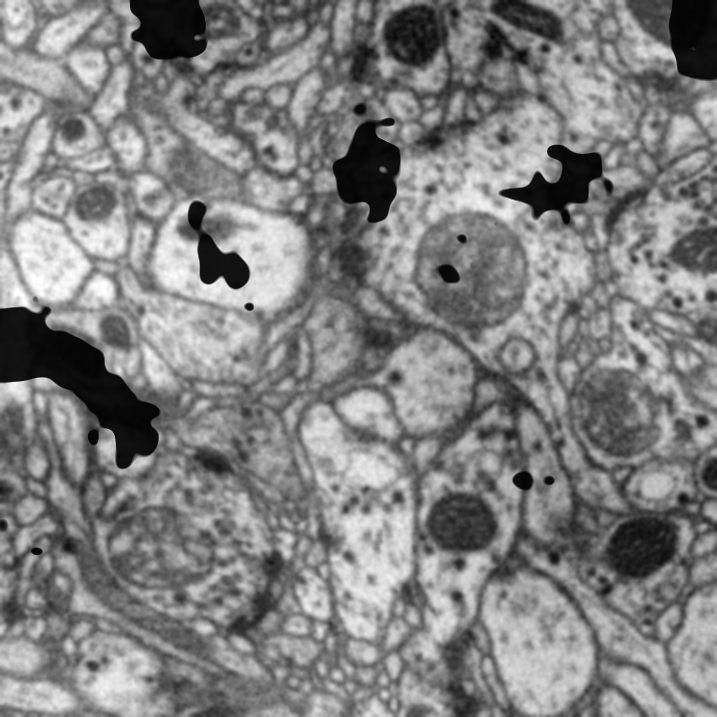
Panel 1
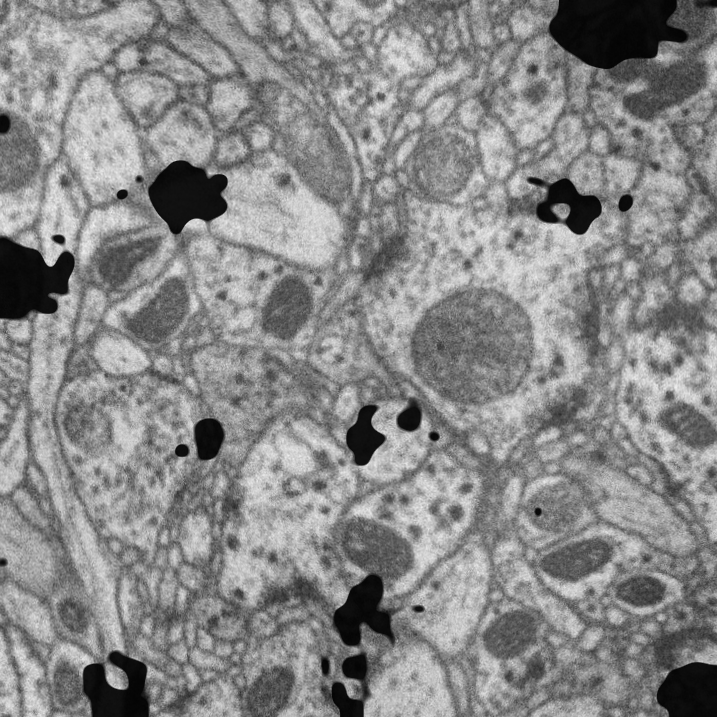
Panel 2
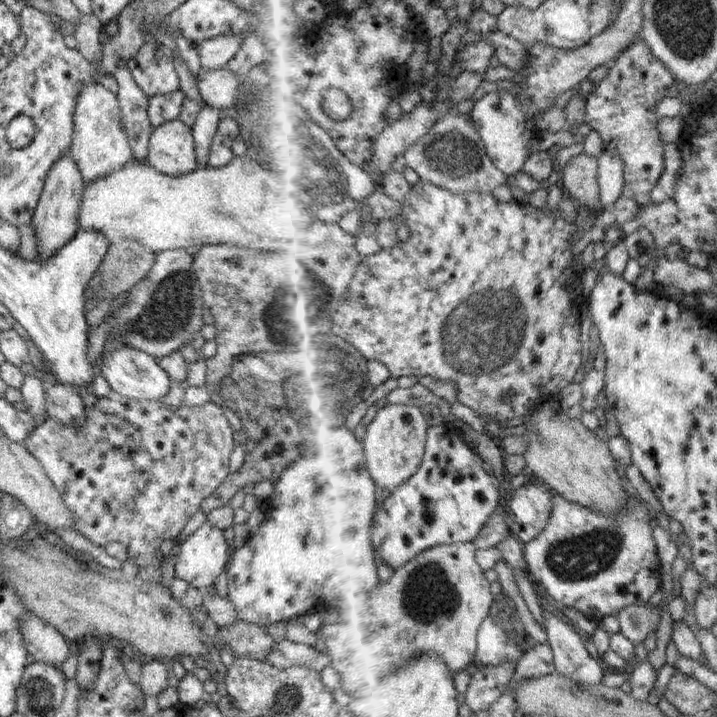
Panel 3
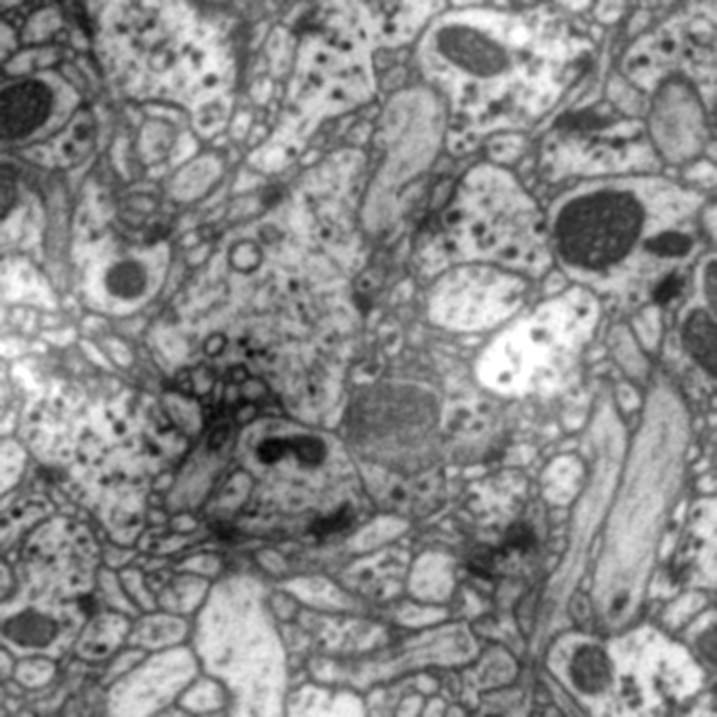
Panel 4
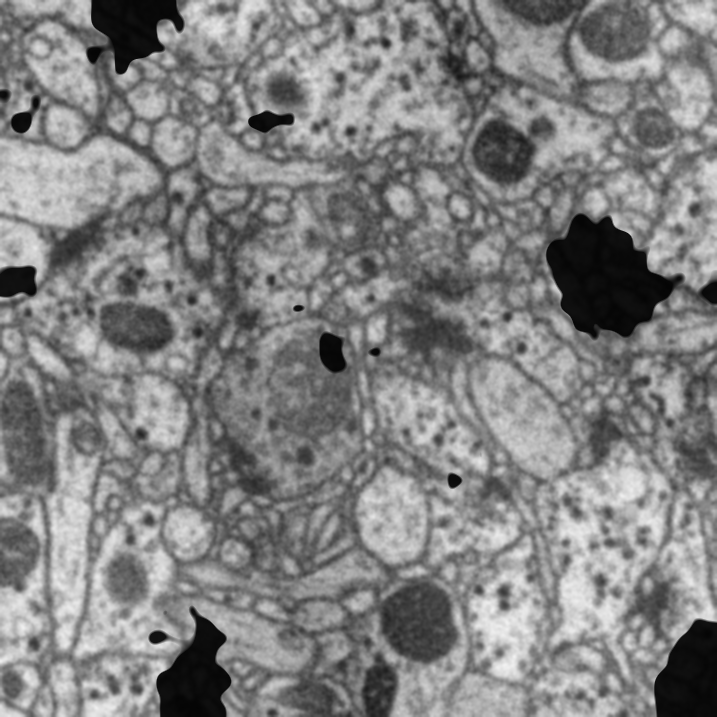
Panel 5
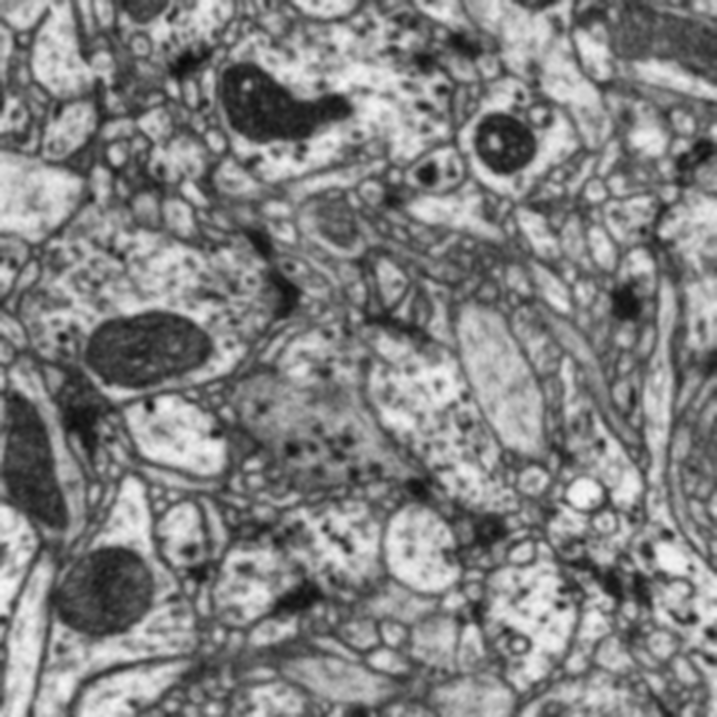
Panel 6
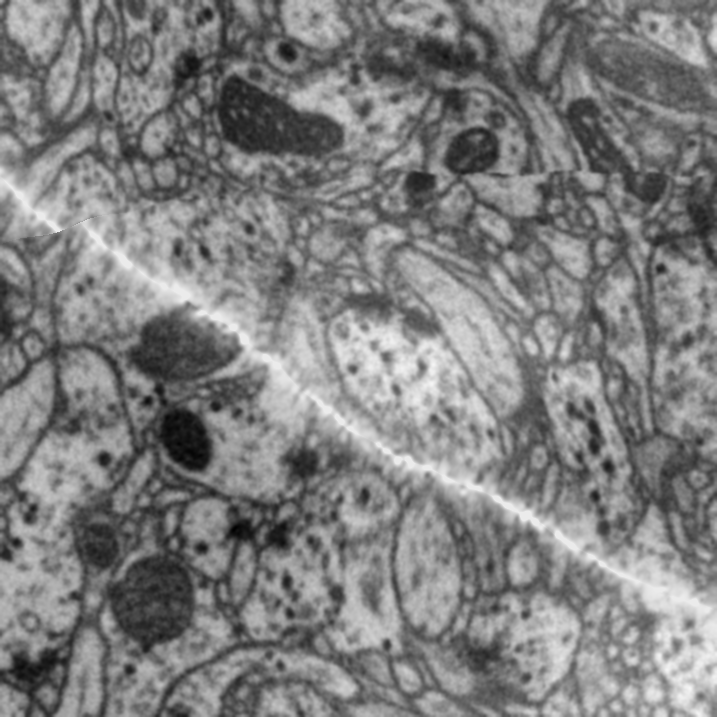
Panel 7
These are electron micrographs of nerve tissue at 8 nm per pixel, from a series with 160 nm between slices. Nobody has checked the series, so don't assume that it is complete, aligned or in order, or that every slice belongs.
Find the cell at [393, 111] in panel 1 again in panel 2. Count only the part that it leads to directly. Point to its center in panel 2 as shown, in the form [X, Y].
[498, 152]

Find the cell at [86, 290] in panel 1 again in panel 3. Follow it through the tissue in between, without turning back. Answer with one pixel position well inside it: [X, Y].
[46, 299]

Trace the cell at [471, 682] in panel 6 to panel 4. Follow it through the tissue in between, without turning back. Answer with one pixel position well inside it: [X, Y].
[678, 122]

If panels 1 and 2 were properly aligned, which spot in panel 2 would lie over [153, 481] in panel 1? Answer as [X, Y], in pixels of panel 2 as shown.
[124, 375]

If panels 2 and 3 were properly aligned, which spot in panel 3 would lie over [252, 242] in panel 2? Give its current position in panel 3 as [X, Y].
[242, 253]

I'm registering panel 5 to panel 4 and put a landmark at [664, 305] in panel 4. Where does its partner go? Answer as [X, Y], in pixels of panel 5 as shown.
[328, 664]

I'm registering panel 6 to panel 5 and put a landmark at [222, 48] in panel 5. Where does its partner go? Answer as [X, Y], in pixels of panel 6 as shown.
[189, 42]

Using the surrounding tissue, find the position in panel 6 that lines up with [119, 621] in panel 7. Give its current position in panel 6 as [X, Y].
[57, 616]

